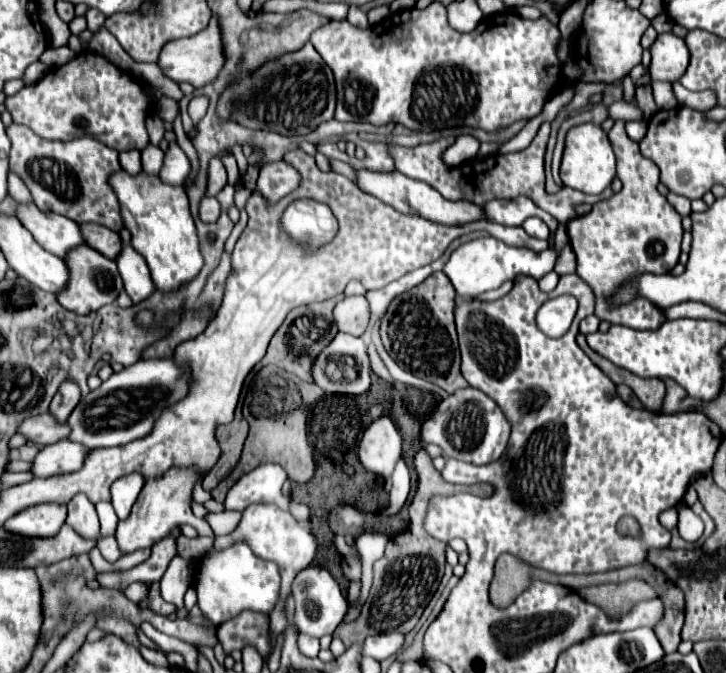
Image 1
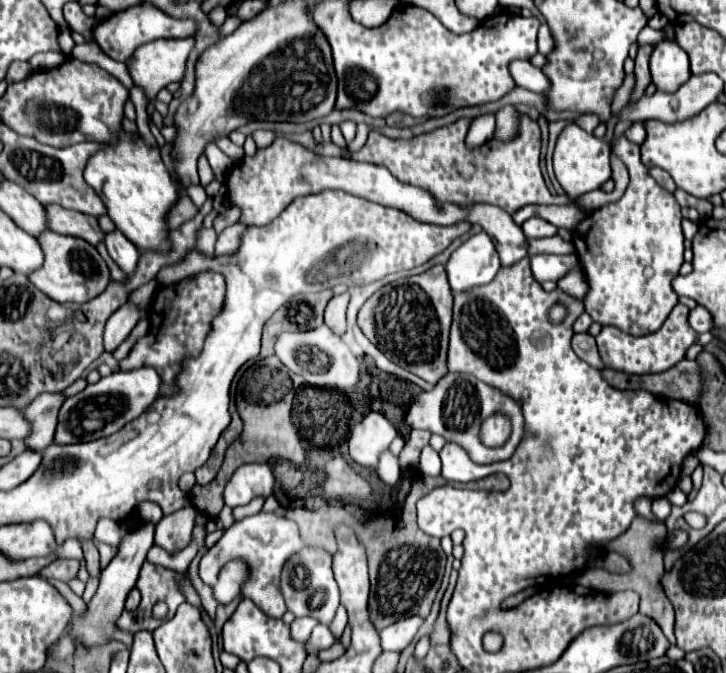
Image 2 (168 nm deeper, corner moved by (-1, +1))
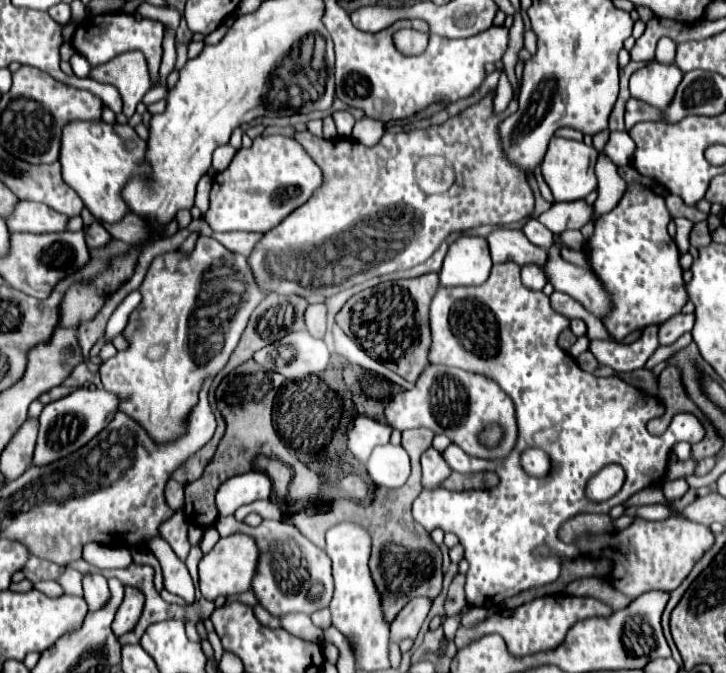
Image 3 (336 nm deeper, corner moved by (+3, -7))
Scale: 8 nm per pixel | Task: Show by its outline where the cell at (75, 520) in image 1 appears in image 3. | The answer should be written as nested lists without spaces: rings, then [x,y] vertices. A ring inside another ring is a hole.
[[[87,574],[83,578],[83,590],[85,590],[85,602],[91,612],[103,608],[103,604],[107,604],[107,596],[111,596],[107,580],[101,574]]]

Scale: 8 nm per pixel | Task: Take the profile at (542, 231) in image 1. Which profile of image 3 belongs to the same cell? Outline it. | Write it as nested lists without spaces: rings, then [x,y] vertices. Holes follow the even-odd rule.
[[[531,218],[531,220],[525,224],[523,232],[525,232],[525,236],[527,236],[533,244],[537,244],[537,246],[541,246],[541,248],[551,248],[553,238],[555,238],[555,234],[553,234],[549,228],[545,228],[545,226],[543,226],[539,220],[535,220],[535,218]]]

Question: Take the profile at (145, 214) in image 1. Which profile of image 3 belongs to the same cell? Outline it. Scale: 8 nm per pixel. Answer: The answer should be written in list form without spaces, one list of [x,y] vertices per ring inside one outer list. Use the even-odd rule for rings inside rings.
[[[71,120],[63,128],[63,140],[59,150],[59,164],[65,184],[69,184],[83,204],[97,220],[119,222],[129,212],[121,198],[121,188],[133,176],[149,176],[147,164],[141,164],[145,156],[145,142],[127,124],[107,124],[105,120]]]

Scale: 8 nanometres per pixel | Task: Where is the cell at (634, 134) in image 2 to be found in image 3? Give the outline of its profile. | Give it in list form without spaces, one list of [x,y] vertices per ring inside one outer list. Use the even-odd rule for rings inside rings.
[[[611,132],[605,148],[601,150],[615,166],[625,166],[629,164],[631,156],[635,150],[635,142],[627,132]]]

